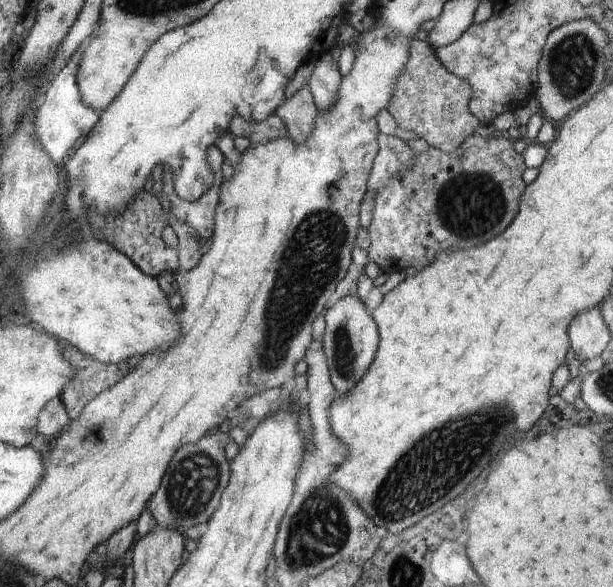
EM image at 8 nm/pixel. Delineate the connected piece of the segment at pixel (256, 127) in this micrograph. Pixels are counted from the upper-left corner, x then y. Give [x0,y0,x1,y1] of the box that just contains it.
[229,113,288,144]

